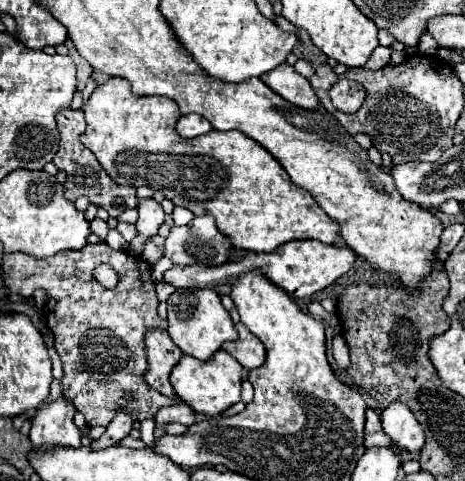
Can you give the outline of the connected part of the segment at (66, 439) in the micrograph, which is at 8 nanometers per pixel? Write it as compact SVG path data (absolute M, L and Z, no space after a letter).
M61 394L55 402L41 404L37 408L37 414L31 418L31 432L29 438L35 448L39 446L81 446L81 432L73 424L77 408L73 402L67 402L67 398Z

